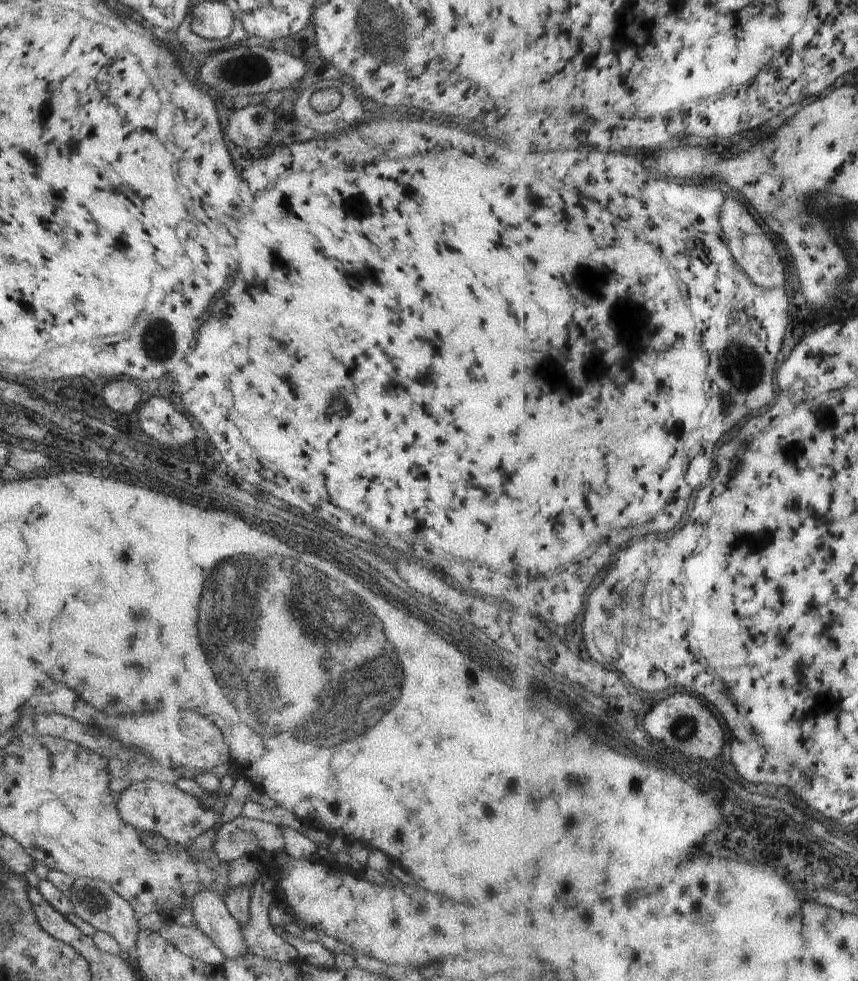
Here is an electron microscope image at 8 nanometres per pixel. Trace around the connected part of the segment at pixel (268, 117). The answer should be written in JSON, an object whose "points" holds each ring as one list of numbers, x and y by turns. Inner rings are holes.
{"points":[[248,106,236,110,228,120,228,136,236,146,262,148,274,132,274,114,264,106]]}

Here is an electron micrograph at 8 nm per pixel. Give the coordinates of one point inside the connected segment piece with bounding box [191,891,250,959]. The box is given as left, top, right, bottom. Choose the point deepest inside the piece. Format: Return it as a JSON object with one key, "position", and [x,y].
{"position":[212,917]}

